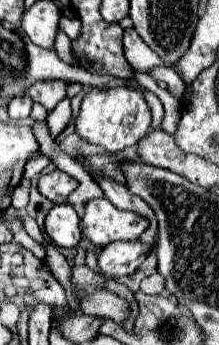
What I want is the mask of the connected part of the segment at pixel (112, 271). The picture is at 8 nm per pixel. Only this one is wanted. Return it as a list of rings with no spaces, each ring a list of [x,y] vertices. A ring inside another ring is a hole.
[[[114,241],[98,255],[98,267],[106,277],[126,277],[146,259],[148,247],[140,241]]]

